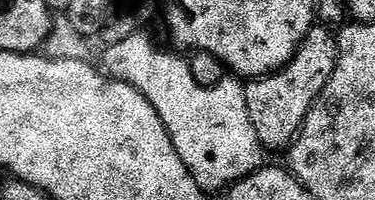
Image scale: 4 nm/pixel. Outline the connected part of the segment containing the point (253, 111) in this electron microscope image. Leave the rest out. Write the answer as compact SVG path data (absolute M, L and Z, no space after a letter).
M313 25L312 31L306 36L306 40L300 44L298 52L293 56L282 69L274 74L269 74L266 78L251 79L245 85L246 92L246 112L250 112L250 124L254 124L254 132L258 132L258 140L264 145L265 151L272 150L287 151L295 142L314 100L322 96L322 88L330 84L330 76L334 76L334 68L338 64L340 55L340 44L335 33L327 25Z

